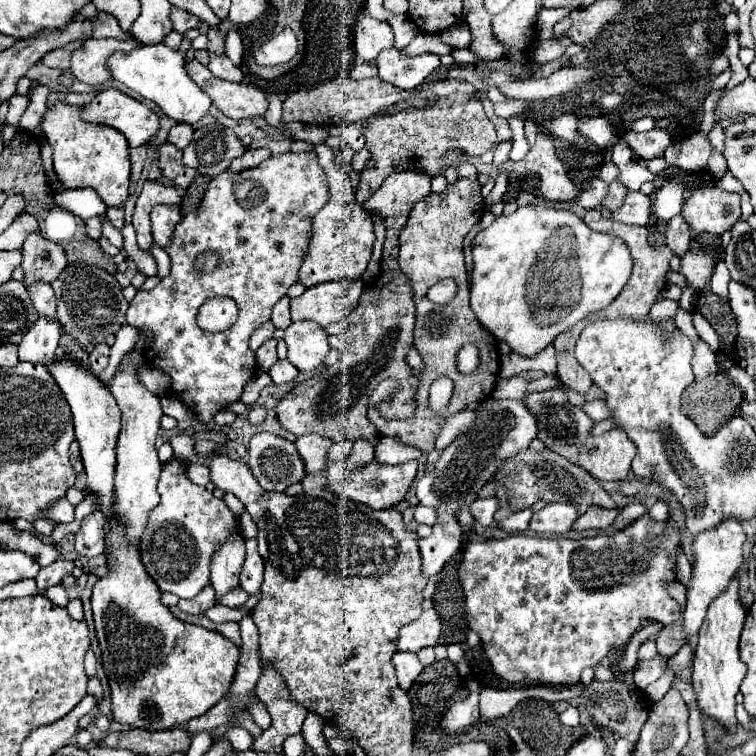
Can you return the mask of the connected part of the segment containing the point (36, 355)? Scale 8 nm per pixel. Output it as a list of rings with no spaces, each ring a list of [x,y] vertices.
[[[38,319],[34,327],[24,335],[22,343],[18,345],[20,361],[50,365],[54,361],[54,351],[58,347],[60,327],[50,319]]]

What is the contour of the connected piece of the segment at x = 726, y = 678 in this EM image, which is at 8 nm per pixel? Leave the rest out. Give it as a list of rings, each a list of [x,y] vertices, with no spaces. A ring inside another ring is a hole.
[[[732,579],[728,589],[714,599],[704,619],[704,627],[700,627],[700,637],[696,645],[696,657],[694,657],[694,671],[692,671],[692,687],[694,687],[700,711],[708,715],[710,719],[714,719],[716,723],[720,723],[730,733],[734,733],[738,727],[738,721],[734,715],[734,707],[736,707],[734,697],[746,675],[746,665],[738,657],[738,641],[744,627],[744,617],[746,613],[738,601],[738,581]]]

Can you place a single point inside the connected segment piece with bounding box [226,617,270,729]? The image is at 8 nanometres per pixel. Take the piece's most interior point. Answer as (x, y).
(242, 693)

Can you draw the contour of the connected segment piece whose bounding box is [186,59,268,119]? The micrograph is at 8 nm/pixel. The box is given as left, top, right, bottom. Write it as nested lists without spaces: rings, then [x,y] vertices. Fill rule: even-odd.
[[[196,59],[186,63],[186,69],[190,77],[198,83],[198,87],[204,89],[210,99],[214,99],[214,105],[224,115],[232,119],[254,119],[264,117],[264,113],[268,111],[268,99],[262,89],[248,83],[230,83],[214,79],[208,67],[200,65]]]

